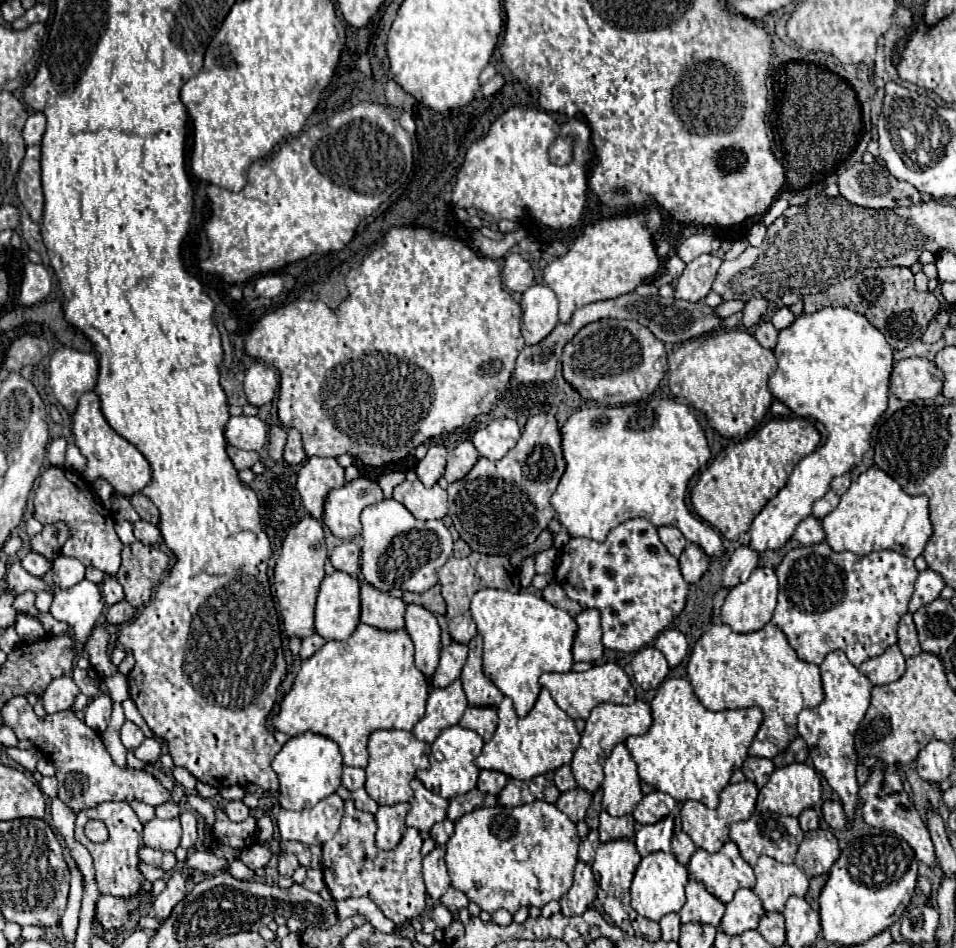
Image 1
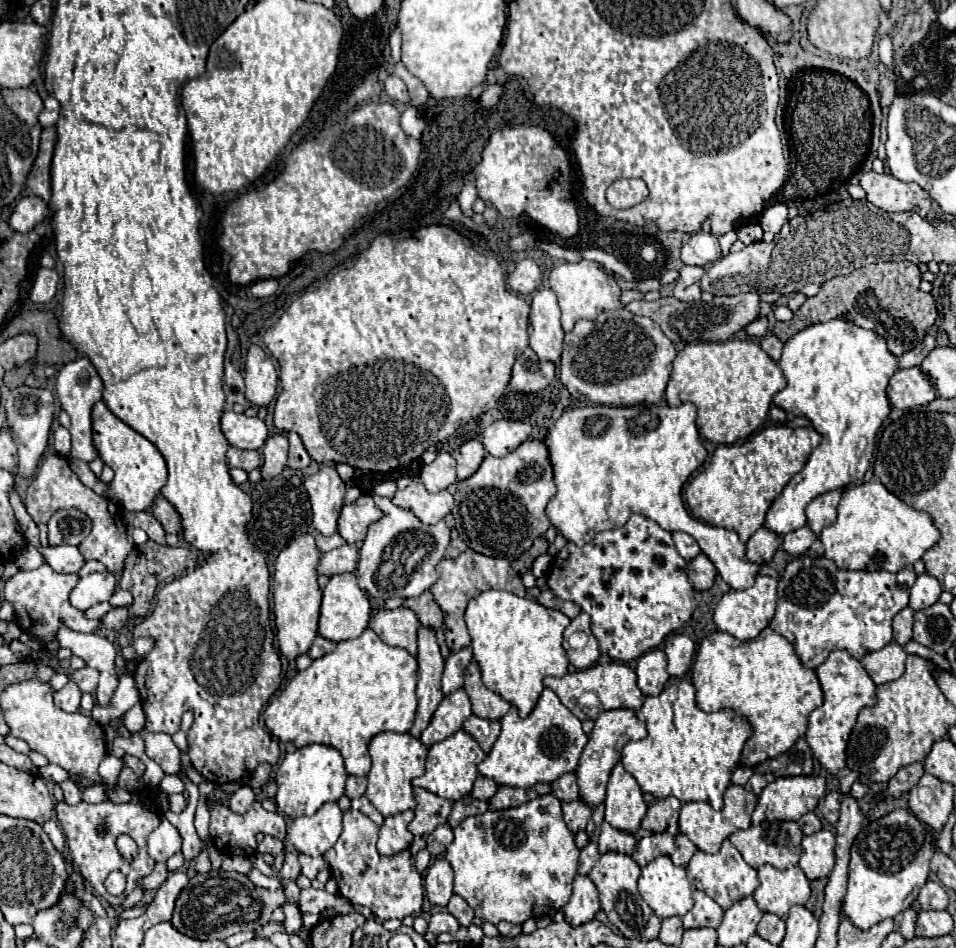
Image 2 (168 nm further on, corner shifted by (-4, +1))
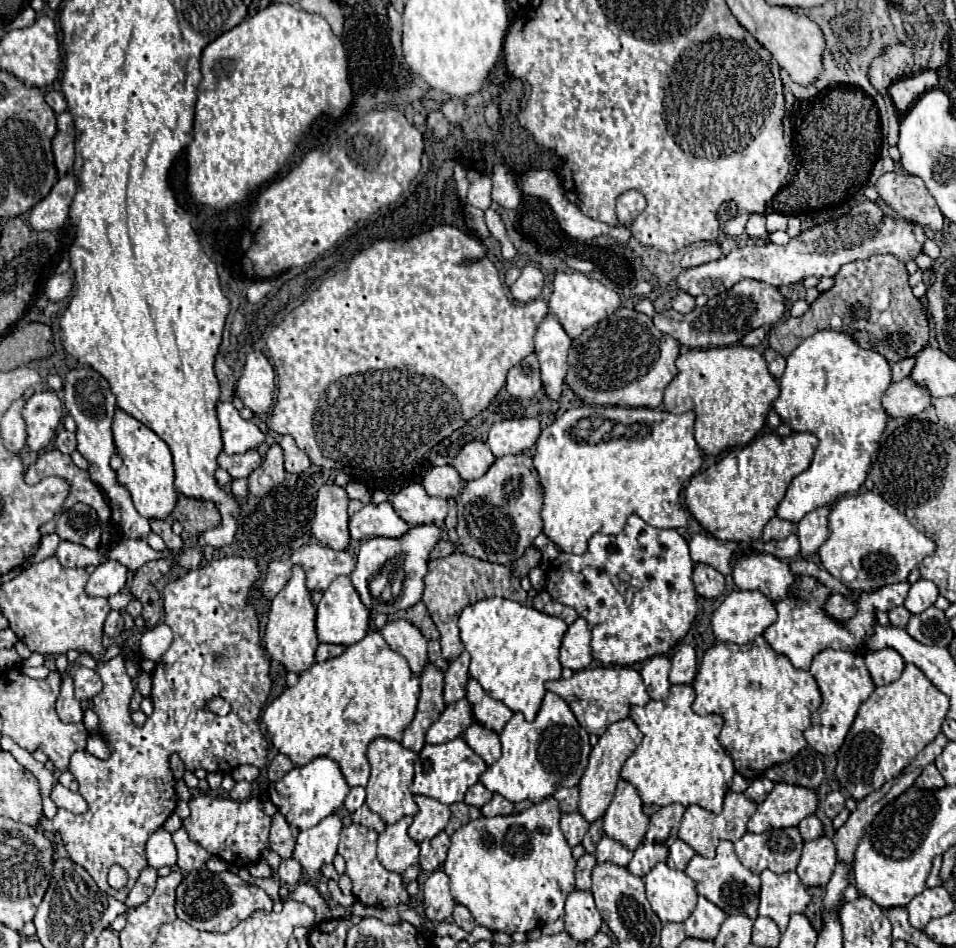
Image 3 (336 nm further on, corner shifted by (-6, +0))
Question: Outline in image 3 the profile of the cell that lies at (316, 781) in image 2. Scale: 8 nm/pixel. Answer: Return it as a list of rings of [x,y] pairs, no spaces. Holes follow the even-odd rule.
[[[317,757],[305,767],[291,769],[281,781],[273,783],[273,789],[277,791],[273,797],[277,809],[285,815],[287,823],[297,829],[309,829],[323,821],[327,815],[337,813],[349,793],[349,785],[341,775],[339,765],[327,757]]]

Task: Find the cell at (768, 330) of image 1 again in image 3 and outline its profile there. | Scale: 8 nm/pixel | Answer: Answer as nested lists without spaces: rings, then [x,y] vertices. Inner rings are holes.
[[[767,349],[765,351],[765,361],[767,361],[769,373],[779,381],[781,375],[783,375],[783,369],[785,369],[785,359],[779,353],[775,353],[773,349]]]

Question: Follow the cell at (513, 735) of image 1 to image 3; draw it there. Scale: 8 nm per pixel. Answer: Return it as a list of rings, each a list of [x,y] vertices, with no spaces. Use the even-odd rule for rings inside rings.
[[[545,693],[535,721],[529,723],[521,713],[515,713],[499,737],[501,757],[479,777],[479,781],[491,793],[499,793],[507,801],[517,803],[529,799],[539,803],[553,797],[553,793],[561,787],[579,785],[587,769],[591,753],[589,733],[577,723],[569,705],[555,693]]]

